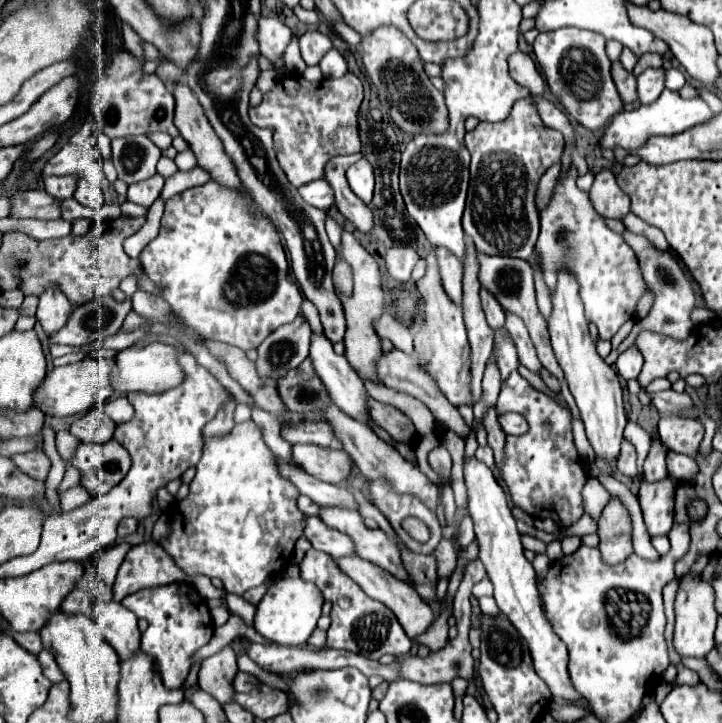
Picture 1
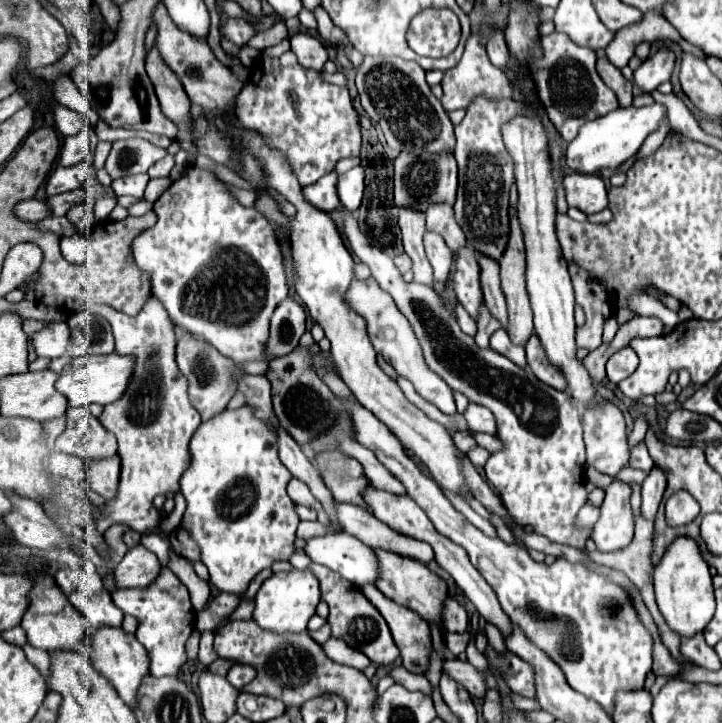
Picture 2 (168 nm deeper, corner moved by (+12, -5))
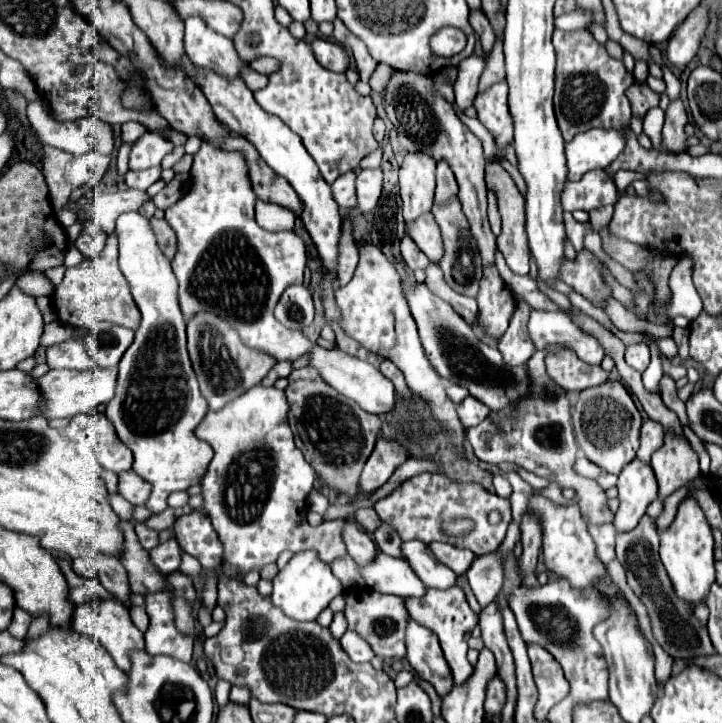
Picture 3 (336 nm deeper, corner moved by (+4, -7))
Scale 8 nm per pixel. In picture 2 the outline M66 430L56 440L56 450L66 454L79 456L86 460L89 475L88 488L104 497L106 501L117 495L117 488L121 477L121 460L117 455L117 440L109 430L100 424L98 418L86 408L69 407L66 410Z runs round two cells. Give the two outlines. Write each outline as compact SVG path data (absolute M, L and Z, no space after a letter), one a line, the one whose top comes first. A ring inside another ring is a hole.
M86 408L66 410L66 430L56 440L56 450L79 456L86 463L117 455L117 440Z
M118 455L87 463L88 488L104 497L106 501L117 495L121 477L121 460Z

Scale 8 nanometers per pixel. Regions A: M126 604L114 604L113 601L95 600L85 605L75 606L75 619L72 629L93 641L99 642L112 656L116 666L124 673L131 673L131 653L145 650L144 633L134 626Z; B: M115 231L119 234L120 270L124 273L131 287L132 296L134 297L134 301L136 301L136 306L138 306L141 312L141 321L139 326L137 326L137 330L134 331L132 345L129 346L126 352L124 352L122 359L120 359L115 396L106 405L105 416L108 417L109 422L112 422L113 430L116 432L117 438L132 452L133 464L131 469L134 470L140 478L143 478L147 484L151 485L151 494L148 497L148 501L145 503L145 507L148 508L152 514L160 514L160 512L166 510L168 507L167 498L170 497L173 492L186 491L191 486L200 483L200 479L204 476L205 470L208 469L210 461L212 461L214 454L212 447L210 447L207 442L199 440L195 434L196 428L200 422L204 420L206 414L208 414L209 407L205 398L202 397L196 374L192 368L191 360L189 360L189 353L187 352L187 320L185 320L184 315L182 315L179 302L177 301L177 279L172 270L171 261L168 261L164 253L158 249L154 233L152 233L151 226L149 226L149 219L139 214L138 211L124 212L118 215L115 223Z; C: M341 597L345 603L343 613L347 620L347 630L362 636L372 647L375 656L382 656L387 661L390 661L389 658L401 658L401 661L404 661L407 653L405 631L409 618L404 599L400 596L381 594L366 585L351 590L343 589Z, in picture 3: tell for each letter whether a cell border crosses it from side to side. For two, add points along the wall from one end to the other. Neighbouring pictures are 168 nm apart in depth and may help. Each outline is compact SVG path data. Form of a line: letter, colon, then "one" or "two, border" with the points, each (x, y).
A: one
B: one
C: one

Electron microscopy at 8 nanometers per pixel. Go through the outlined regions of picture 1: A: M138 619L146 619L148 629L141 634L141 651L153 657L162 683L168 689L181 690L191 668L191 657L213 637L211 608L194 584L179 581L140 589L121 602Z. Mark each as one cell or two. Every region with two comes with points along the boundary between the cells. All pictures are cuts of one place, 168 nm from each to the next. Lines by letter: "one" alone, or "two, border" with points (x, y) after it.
A: one

